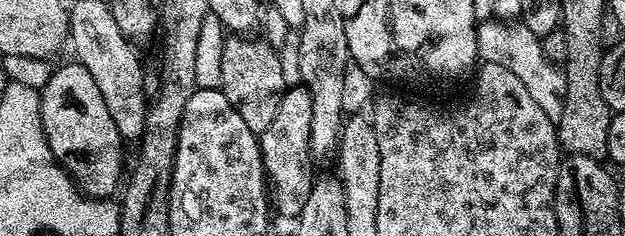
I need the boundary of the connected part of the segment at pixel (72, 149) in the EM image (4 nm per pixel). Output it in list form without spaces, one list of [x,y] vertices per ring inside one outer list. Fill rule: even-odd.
[[[70,60],[67,66],[62,66],[59,70],[57,67],[51,73],[45,86],[41,87],[40,97],[42,100],[42,127],[54,157],[64,164],[65,169],[83,194],[92,198],[109,199],[110,193],[114,189],[116,189],[115,191],[119,189],[120,179],[124,174],[124,166],[122,170],[124,140],[120,136],[116,124],[112,124],[112,116],[108,116],[108,104],[104,104],[104,96],[100,96],[100,88],[96,88],[96,80],[92,80],[92,72],[88,72],[88,68],[84,68],[77,60]]]

